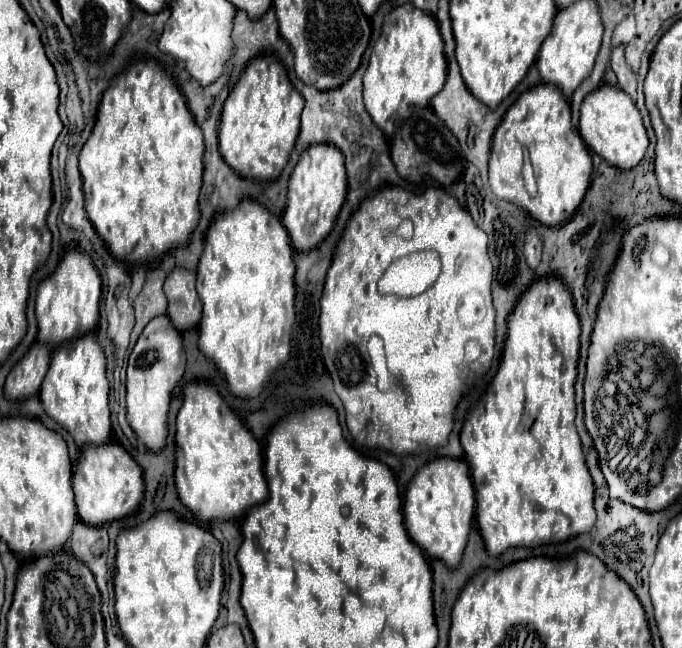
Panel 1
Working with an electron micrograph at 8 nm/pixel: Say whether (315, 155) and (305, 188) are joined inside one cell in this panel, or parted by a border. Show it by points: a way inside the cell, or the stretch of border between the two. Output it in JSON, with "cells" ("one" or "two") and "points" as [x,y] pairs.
{"cells":"one","points":[[309,179]]}

